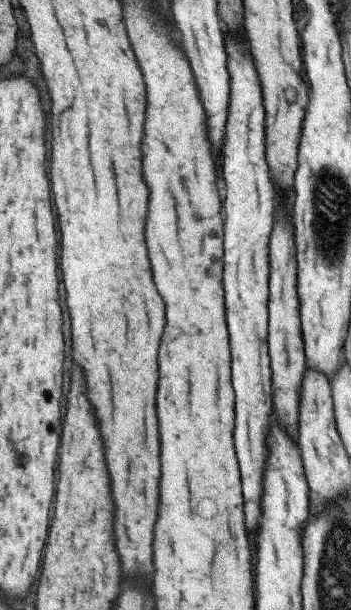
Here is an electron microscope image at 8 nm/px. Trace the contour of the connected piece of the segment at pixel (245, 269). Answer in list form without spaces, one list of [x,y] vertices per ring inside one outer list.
[[[226,39],[230,103],[222,147],[224,181],[224,309],[230,337],[230,369],[234,389],[234,449],[240,469],[244,525],[254,535],[260,519],[260,483],[266,457],[266,433],[272,421],[272,391],[266,349],[266,281],[268,281],[268,235],[272,229],[274,187],[264,163],[264,109],[254,65],[244,41]]]

